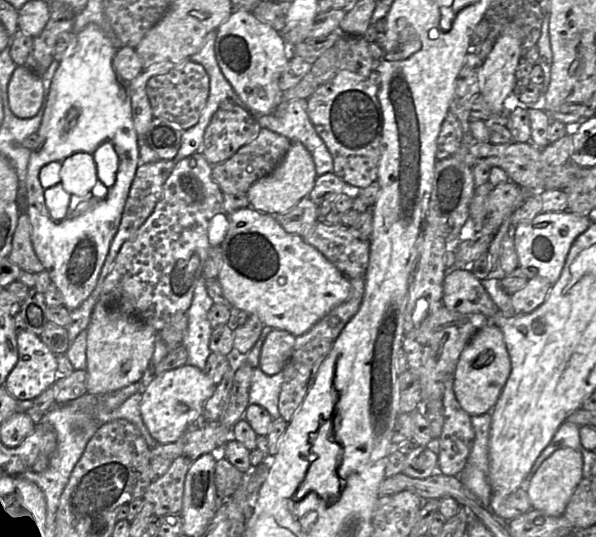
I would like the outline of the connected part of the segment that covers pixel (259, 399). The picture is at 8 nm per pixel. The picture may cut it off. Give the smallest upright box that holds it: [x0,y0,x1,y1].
[249,368,284,419]

